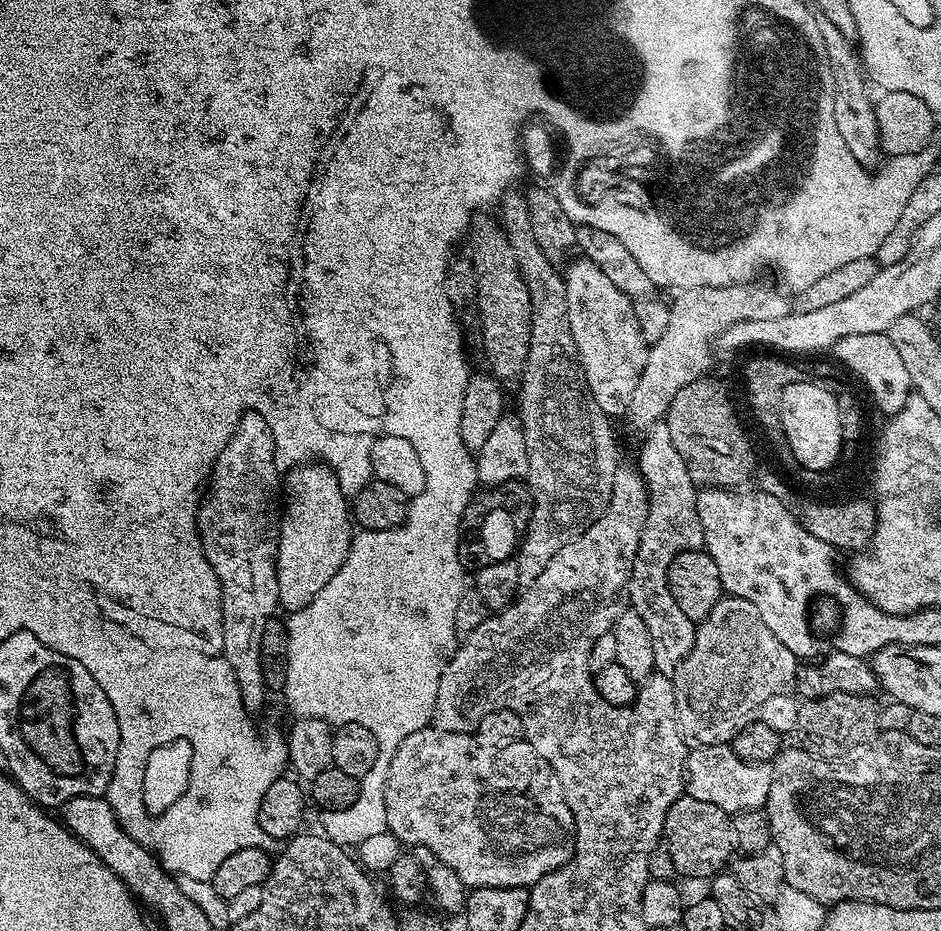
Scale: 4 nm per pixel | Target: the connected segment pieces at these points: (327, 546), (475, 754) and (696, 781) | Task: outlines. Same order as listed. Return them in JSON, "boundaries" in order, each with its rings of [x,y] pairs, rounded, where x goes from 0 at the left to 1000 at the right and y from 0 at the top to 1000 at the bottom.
{"boundaries":[[[[324,496],[318,503],[309,504],[301,512],[300,516],[300,553],[298,556],[298,585],[295,586],[295,595],[293,596],[293,615],[295,617],[295,642],[298,643],[296,652],[303,658],[309,660],[321,655],[322,652],[327,651],[334,638],[338,638],[338,634],[342,634],[342,629],[346,629],[346,625],[351,625],[351,621],[355,621],[355,617],[359,617],[359,612],[363,608],[363,604],[368,604],[370,592],[374,585],[374,578],[376,575],[375,568],[370,568],[372,564],[372,537],[371,534],[361,525],[361,519],[357,510],[353,508],[352,503],[346,498],[339,496]]],[[[456,780],[436,788],[430,793],[427,801],[419,806],[414,814],[414,823],[410,827],[409,840],[409,866],[411,893],[425,901],[426,908],[456,910],[464,919],[469,928],[482,934],[487,943],[497,956],[504,954],[559,954],[564,955],[566,950],[580,939],[598,932],[608,925],[608,918],[612,915],[612,888],[610,879],[604,871],[604,864],[599,855],[591,847],[591,835],[587,831],[587,824],[563,801],[561,796],[554,793],[544,799],[533,799],[530,803],[518,803],[506,795],[505,789],[496,786],[471,786],[465,781]]],[[[777,798],[740,801],[729,812],[730,854],[745,861],[759,861],[759,866],[775,874],[811,869],[816,861],[819,840],[819,820],[802,821],[784,814]]]]}

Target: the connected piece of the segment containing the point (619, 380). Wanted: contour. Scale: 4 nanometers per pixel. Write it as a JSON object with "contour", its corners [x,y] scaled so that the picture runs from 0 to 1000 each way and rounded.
{"contour":[[[612,277],[606,284],[598,289],[597,295],[612,383],[616,386],[616,395],[631,432],[635,432],[648,449],[662,448],[667,441],[667,433],[674,427],[678,406],[682,406],[691,371],[682,363],[673,319],[657,311],[631,281]]]}

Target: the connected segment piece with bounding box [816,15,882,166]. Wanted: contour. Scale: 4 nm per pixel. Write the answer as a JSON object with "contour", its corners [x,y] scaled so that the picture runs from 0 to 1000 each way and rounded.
{"contour":[[[867,17],[869,37],[874,37],[874,54],[878,58],[878,67],[882,71],[882,84],[886,99],[886,131],[899,151],[899,158],[913,176],[931,178],[936,175],[935,145],[931,131],[931,117],[928,104],[922,104],[923,87],[920,85],[915,57],[904,47],[902,40],[896,39],[877,17]]]}

